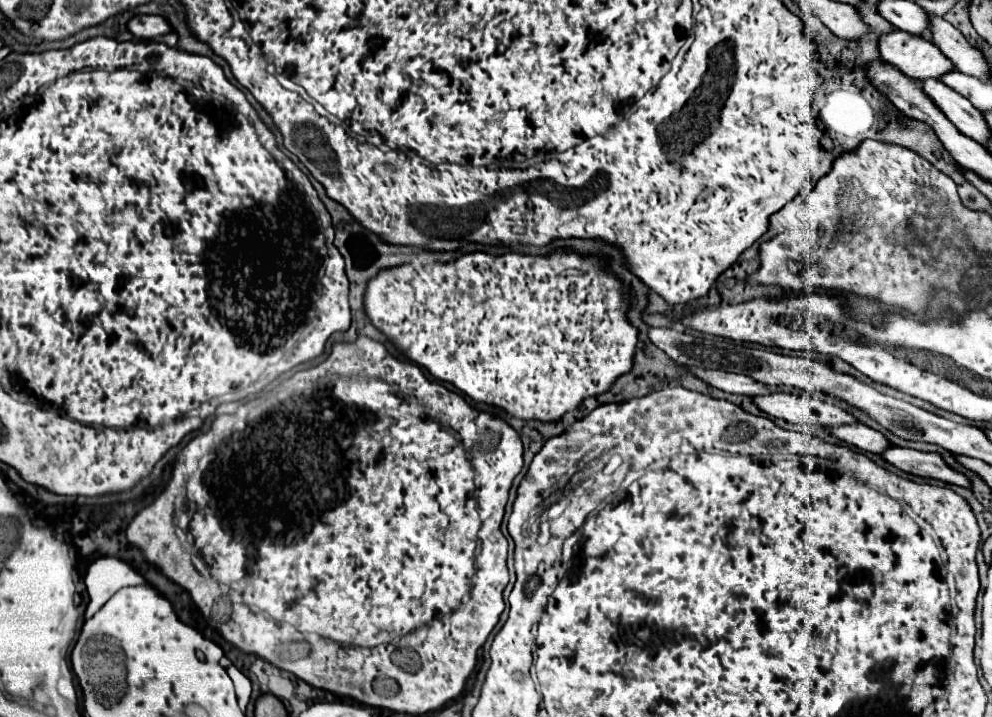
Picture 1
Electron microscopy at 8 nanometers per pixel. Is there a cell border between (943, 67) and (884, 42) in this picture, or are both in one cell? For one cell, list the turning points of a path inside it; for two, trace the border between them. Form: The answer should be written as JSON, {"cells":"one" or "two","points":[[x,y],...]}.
{"cells":"one","points":[[916,67]]}

